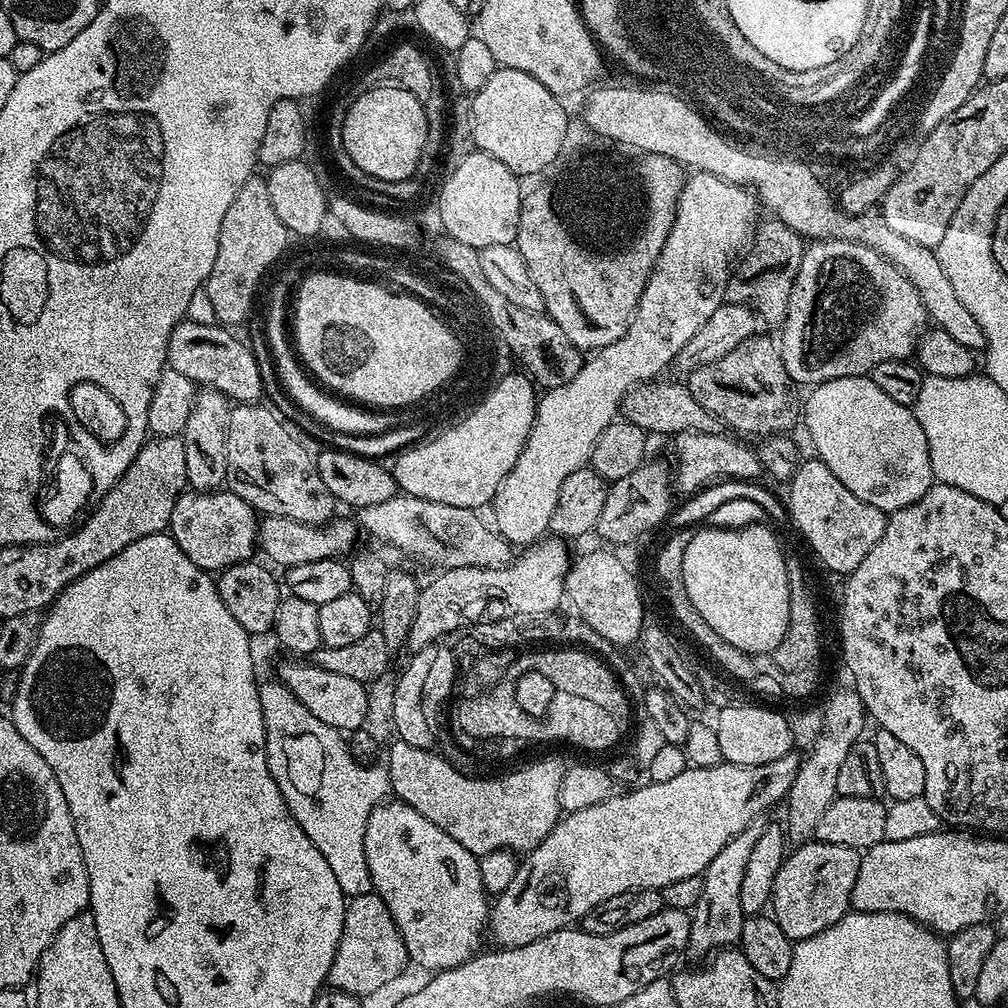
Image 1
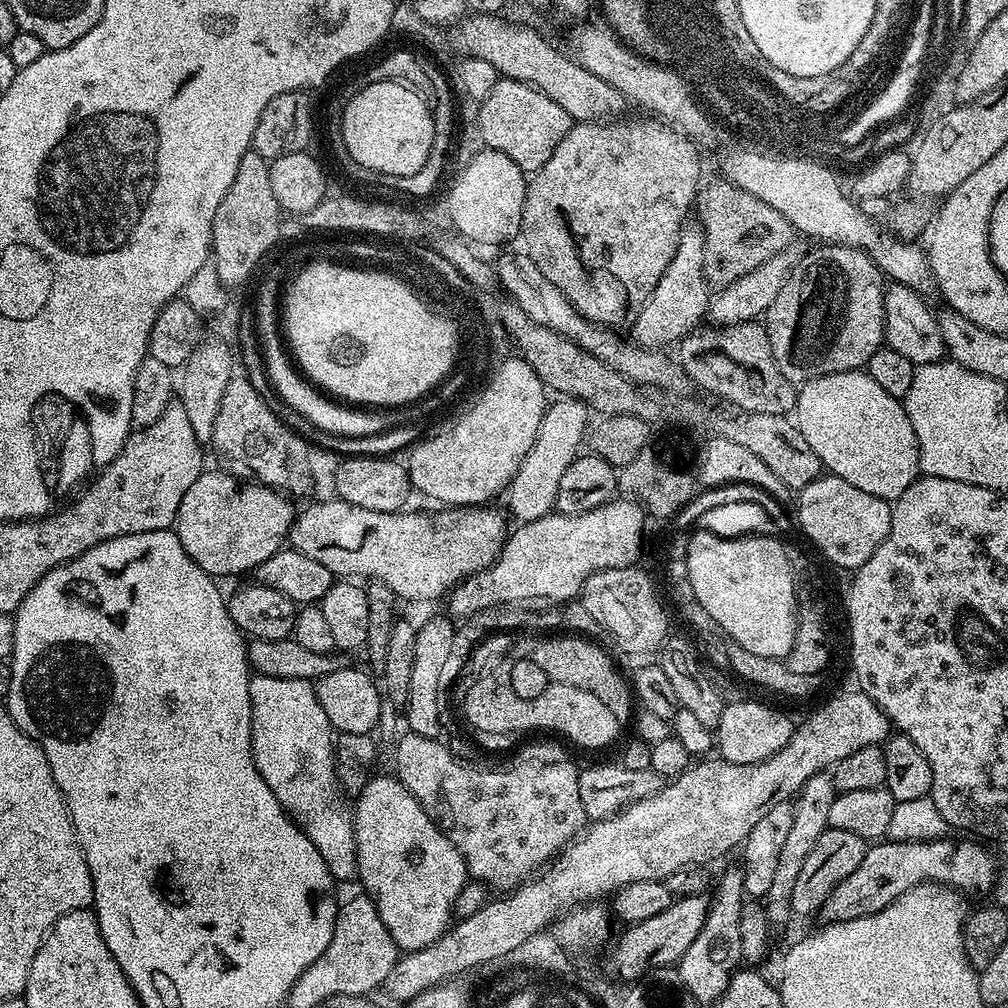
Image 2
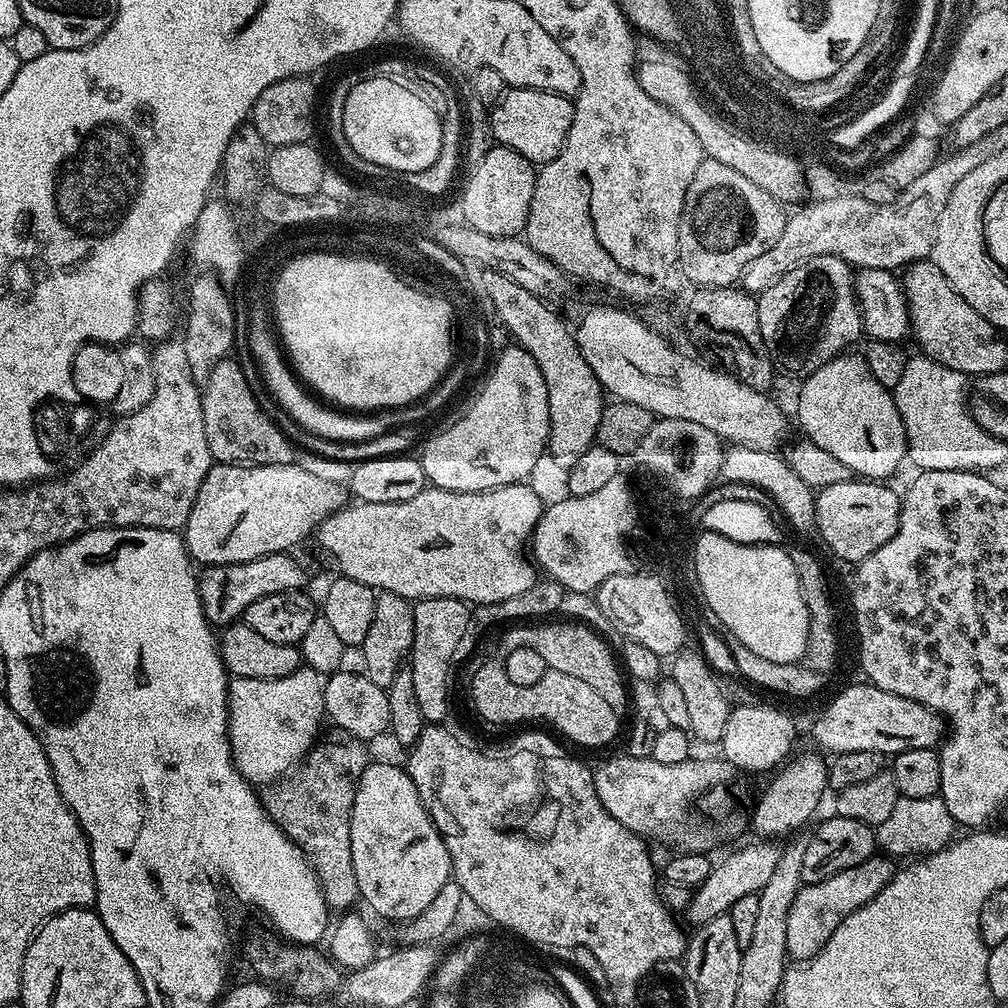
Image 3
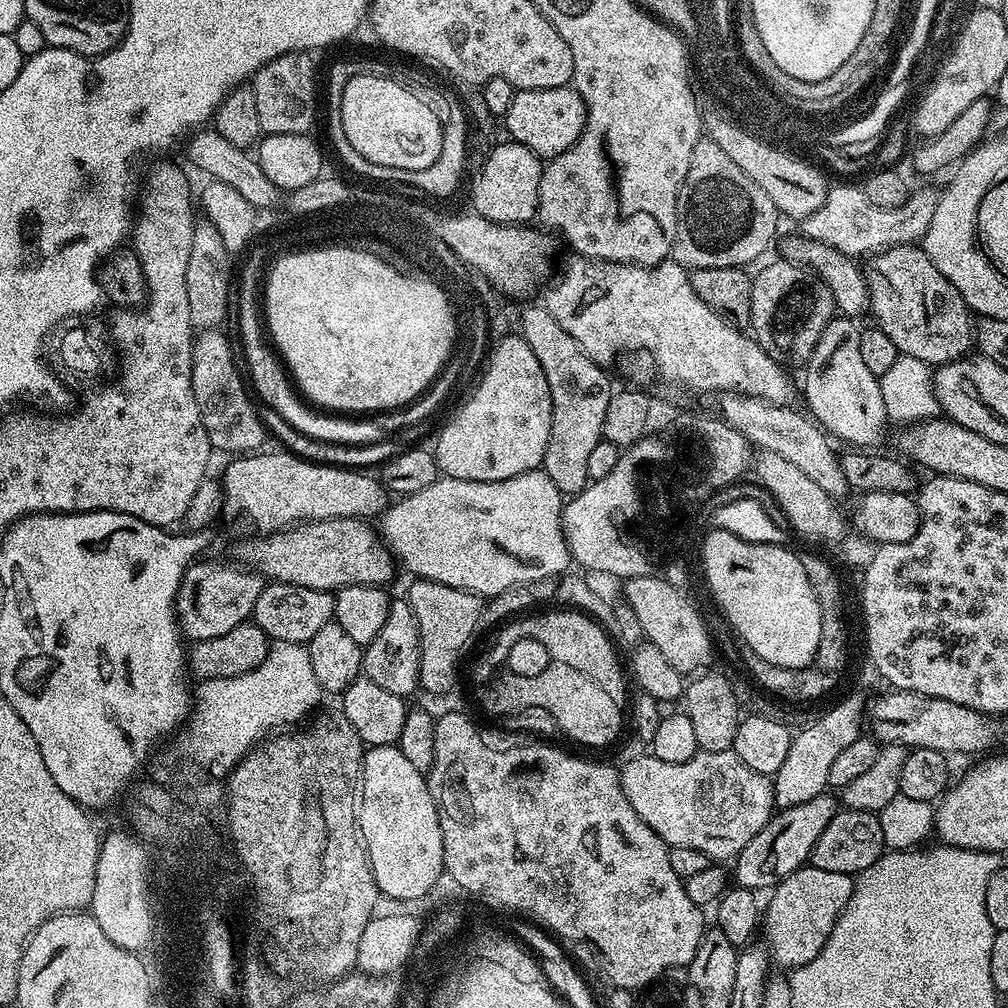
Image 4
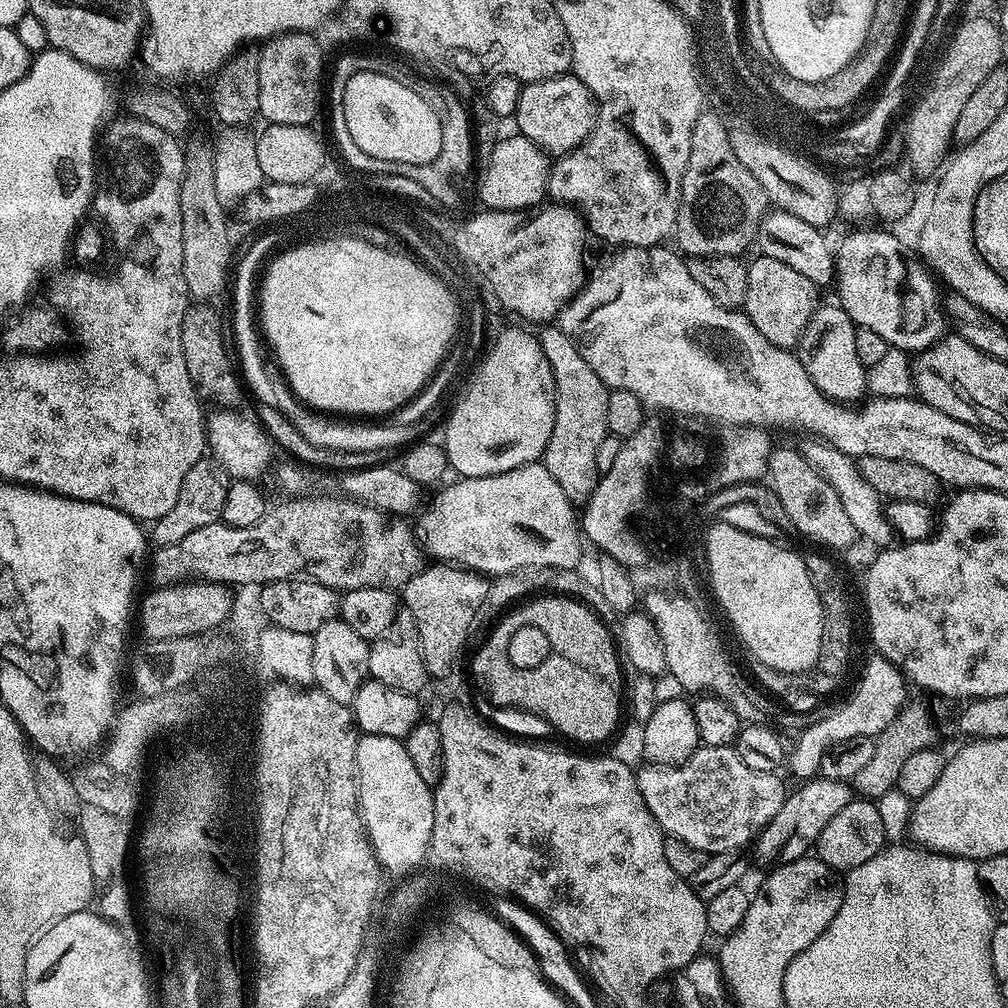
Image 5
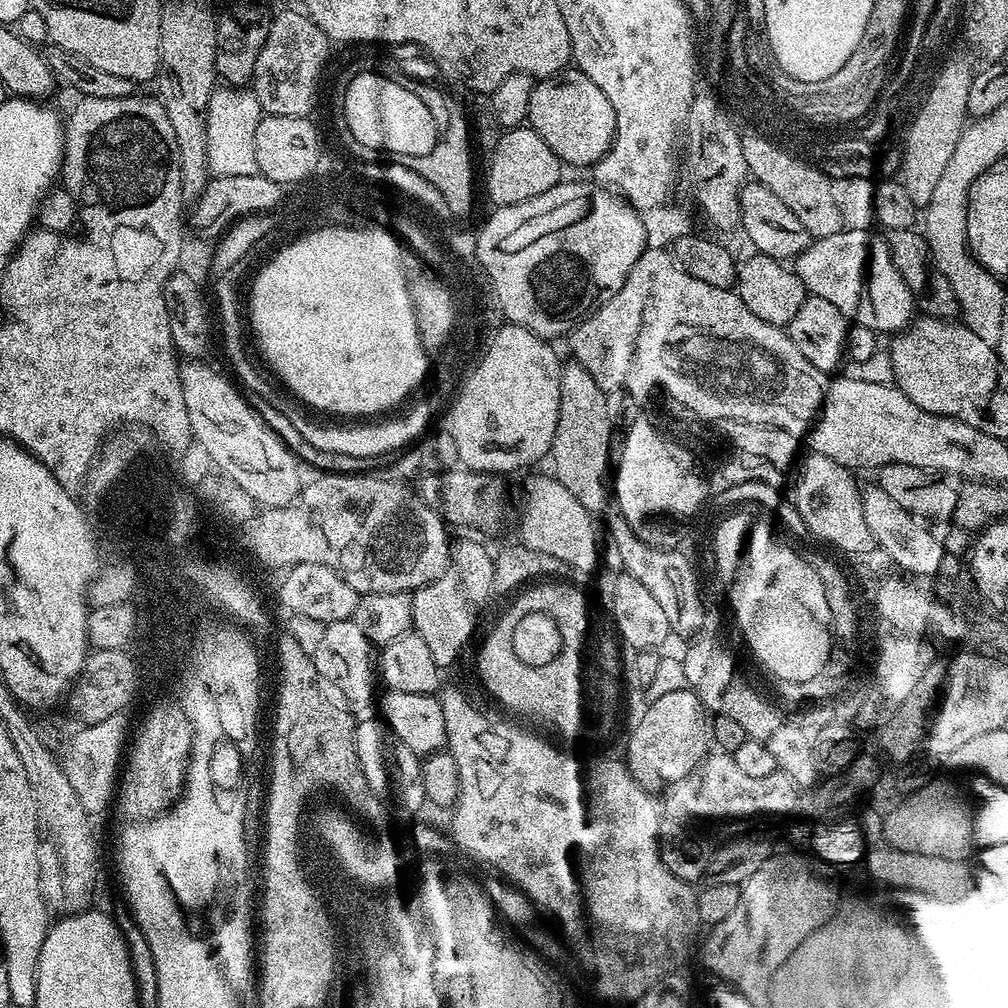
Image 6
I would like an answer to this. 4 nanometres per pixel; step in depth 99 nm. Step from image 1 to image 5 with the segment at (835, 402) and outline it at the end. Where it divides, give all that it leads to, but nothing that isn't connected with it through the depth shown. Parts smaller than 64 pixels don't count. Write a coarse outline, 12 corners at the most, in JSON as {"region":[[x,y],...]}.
{"region":[[839,303],[817,307],[798,355],[818,390],[859,401],[868,387],[856,324]]}

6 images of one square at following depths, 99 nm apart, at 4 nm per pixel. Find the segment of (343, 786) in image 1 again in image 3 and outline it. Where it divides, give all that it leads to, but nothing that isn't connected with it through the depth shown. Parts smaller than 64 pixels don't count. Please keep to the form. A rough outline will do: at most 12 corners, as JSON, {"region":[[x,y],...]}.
{"region":[[301,666],[228,686],[228,741],[253,786],[287,777],[325,723]]}

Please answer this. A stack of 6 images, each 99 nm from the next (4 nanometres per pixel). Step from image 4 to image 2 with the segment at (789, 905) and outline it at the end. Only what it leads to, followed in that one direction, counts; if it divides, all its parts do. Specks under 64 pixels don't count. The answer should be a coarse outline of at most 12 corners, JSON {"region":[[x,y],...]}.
{"region":[[972,838],[873,843],[830,890],[824,924],[878,914],[919,884],[997,883]]}

